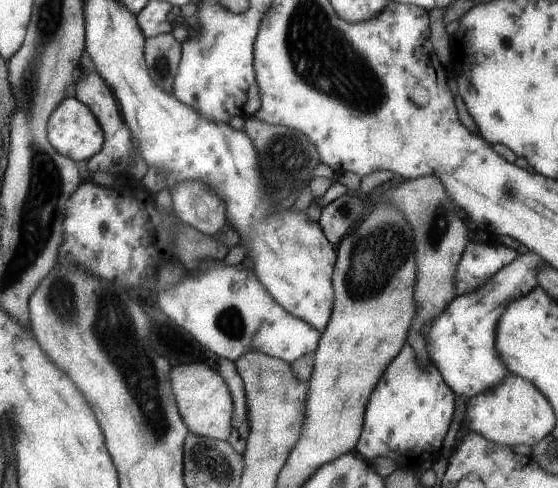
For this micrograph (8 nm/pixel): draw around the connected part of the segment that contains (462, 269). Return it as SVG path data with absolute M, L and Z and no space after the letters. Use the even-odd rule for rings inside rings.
M471 240L455 270L455 296L481 288L517 255L517 250L503 244L492 246Z

